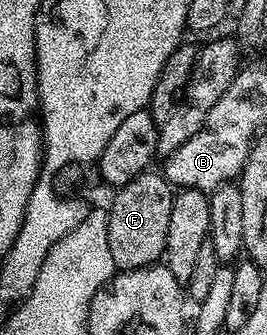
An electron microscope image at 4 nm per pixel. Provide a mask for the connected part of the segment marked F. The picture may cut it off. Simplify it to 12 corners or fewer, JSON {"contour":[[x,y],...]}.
{"contour":[[147,169],[113,192],[108,249],[118,271],[165,253],[175,188]]}

